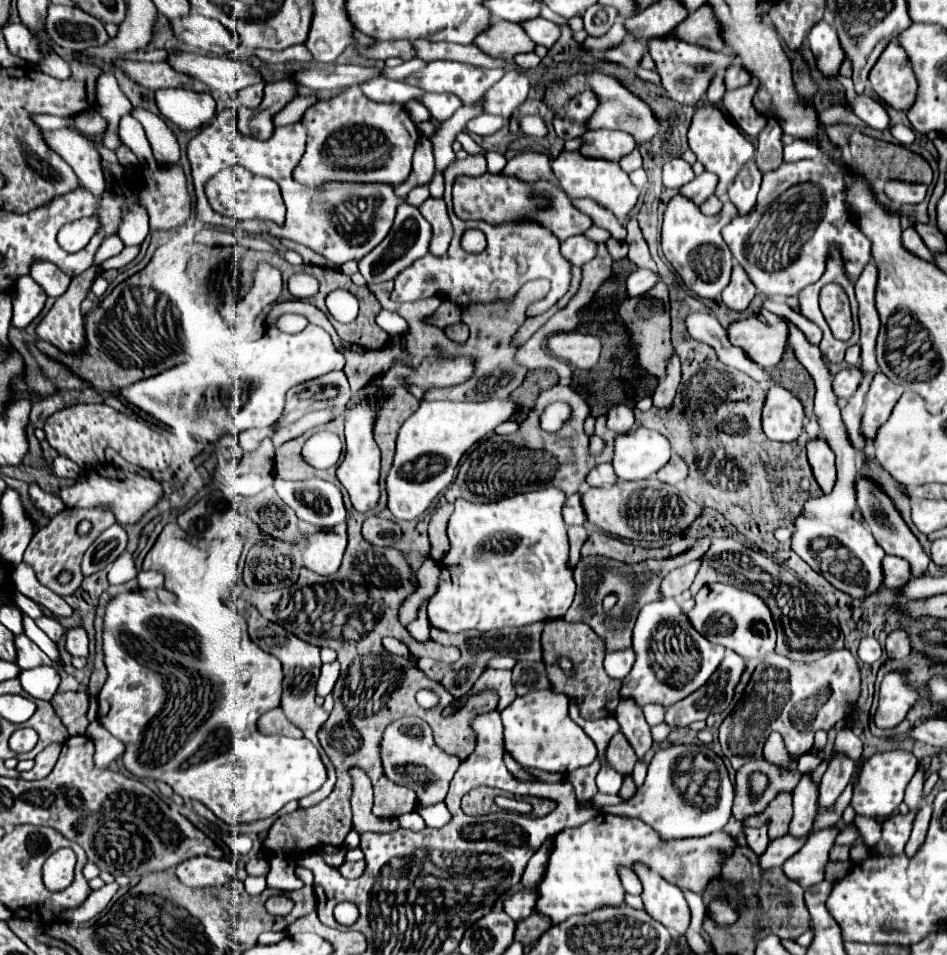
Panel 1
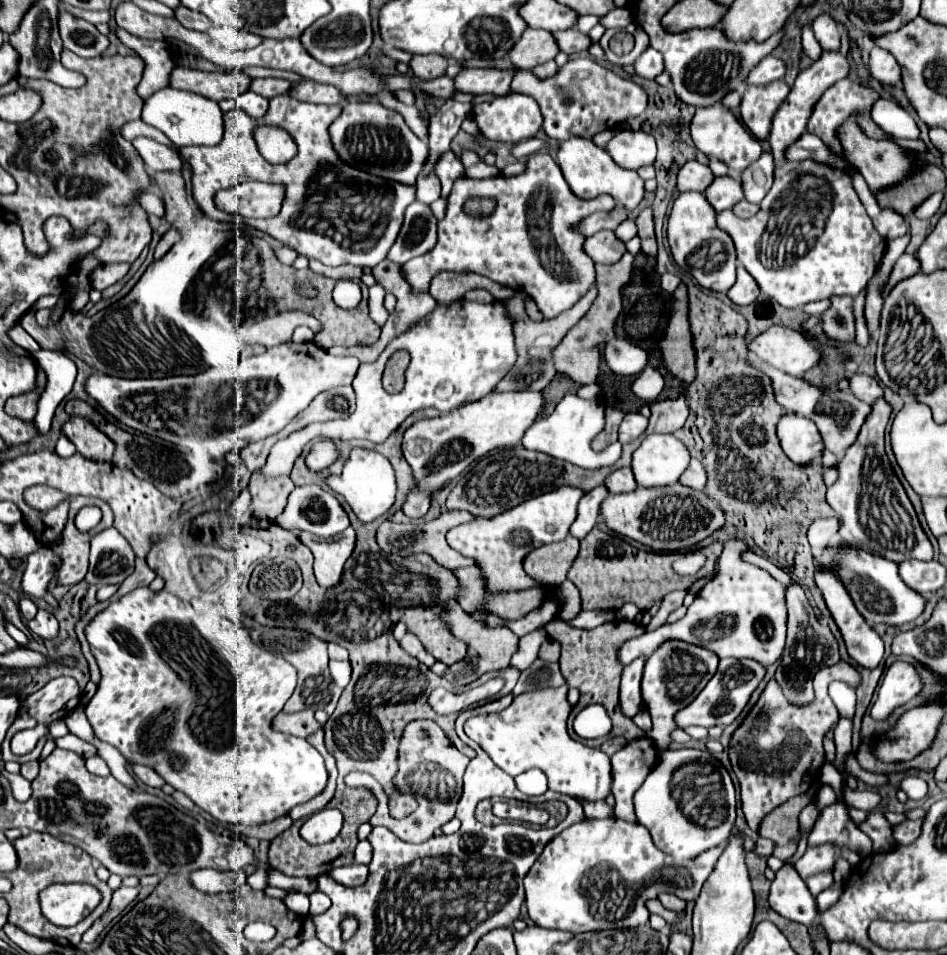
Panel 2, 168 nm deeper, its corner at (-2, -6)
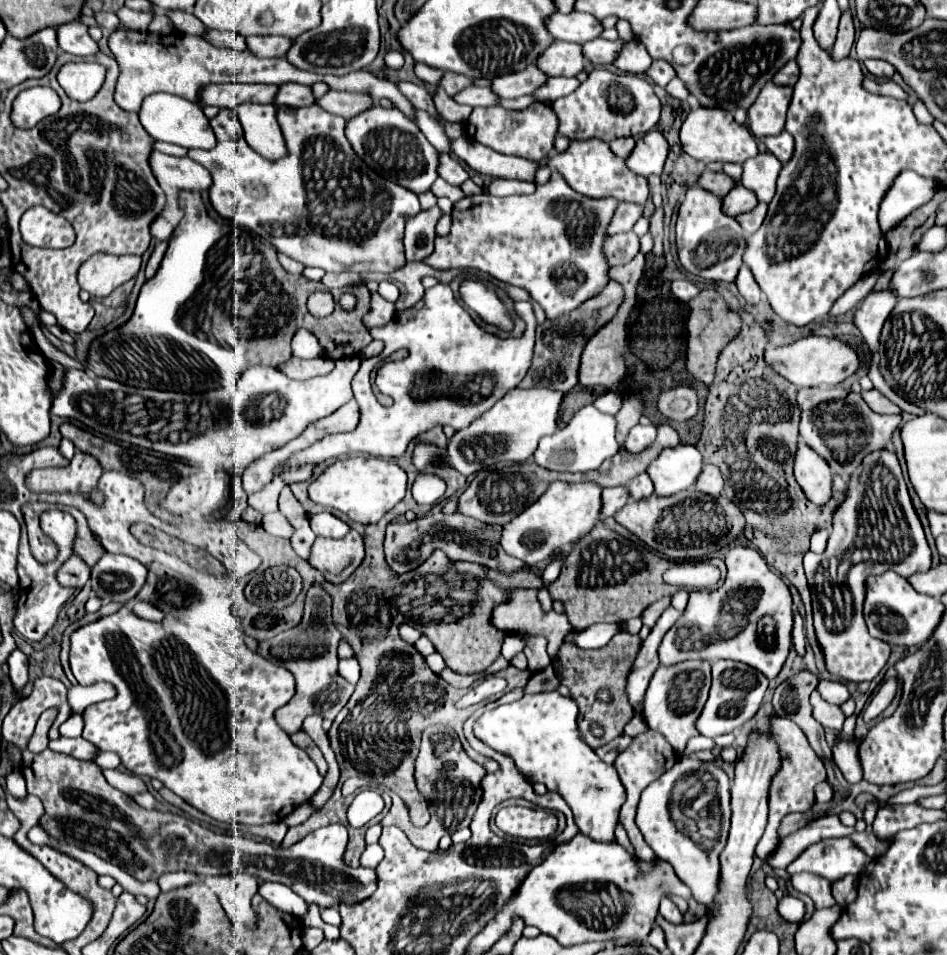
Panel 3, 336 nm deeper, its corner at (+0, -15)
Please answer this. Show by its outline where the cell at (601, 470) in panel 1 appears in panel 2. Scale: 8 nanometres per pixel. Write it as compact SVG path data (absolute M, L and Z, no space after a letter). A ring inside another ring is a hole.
M625 467L625 469L613 471L613 475L609 475L609 479L605 479L605 485L609 487L611 493L627 493L637 487L637 481L635 481L633 471L629 467Z

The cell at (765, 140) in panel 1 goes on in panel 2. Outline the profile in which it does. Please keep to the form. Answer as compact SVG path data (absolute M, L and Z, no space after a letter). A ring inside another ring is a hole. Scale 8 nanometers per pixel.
M823 51L819 61L815 63L815 67L809 67L809 71L801 71L797 75L797 81L789 93L789 97L783 101L783 105L779 107L777 115L773 117L773 127L771 127L771 135L769 135L769 143L771 143L771 151L775 161L781 161L785 157L785 147L789 143L793 143L793 139L797 139L797 135L805 133L811 109L817 101L817 97L823 95L823 91L827 87L831 87L833 83L849 77L851 71L851 61L847 55L843 55L841 51Z

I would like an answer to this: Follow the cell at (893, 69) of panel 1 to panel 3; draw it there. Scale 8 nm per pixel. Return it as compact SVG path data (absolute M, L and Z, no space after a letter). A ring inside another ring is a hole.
M865 60L863 64L869 70L869 74L873 74L875 78L889 80L895 74L895 68L889 62L883 62L883 60Z

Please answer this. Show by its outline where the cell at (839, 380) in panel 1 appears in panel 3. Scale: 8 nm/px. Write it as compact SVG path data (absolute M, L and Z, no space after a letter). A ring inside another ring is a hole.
M863 390L861 392L863 394L863 398L865 398L865 402L867 402L867 406L871 408L871 410L875 410L875 412L883 412L883 414L899 414L901 412L901 408L899 406L895 406L891 400L887 400L879 390Z

